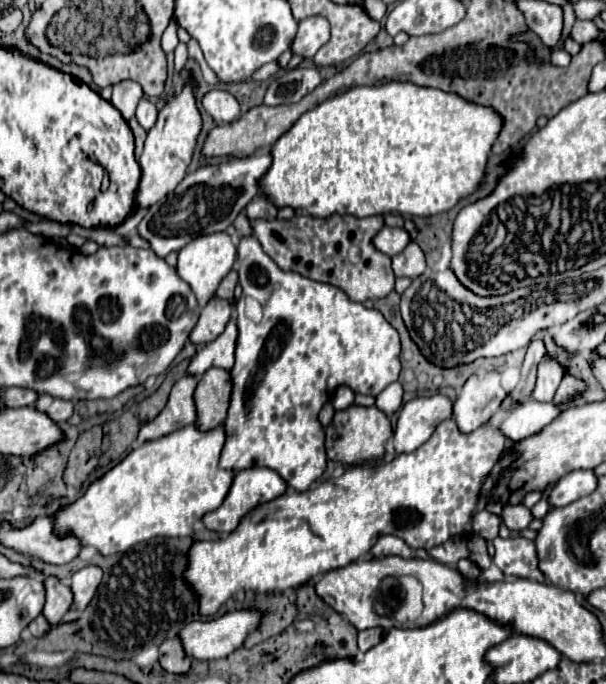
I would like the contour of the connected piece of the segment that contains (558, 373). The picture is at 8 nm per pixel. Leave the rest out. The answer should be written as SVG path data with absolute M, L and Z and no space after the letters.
M543 359L539 365L539 373L537 373L537 385L533 391L533 399L535 401L553 401L555 391L563 379L565 369L551 359Z

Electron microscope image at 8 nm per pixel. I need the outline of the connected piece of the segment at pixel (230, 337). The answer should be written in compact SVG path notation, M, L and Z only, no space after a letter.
M235 319L229 321L225 331L211 343L207 343L189 363L187 373L193 377L201 377L207 369L211 367L221 367L221 369L231 369L233 367L233 349L237 341L237 327Z

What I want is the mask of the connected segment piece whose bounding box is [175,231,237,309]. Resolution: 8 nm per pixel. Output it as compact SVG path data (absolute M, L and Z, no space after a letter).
M223 231L223 233L211 233L211 235L201 235L197 239L193 239L191 243L187 243L177 257L177 273L183 281L187 281L199 301L199 307L203 309L213 297L215 291L221 283L221 279L231 271L233 261L235 261L235 251L237 247L233 245L231 237Z

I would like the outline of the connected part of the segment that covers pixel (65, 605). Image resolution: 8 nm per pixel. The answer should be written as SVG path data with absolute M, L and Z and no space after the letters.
M49 575L43 581L45 585L45 605L47 605L47 621L55 623L59 621L73 603L73 593L67 585L63 585L57 577Z

